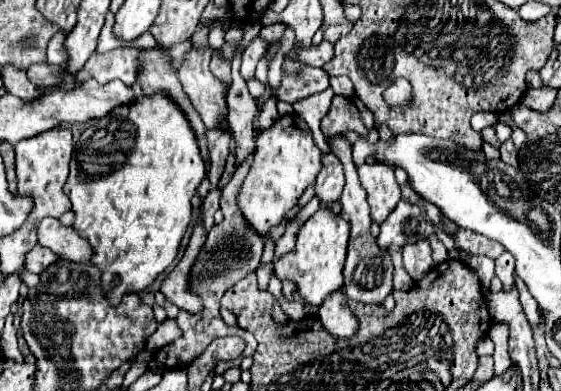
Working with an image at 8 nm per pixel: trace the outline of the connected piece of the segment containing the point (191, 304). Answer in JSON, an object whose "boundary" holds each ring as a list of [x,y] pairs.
{"boundary":[[[202,212],[194,222],[194,232],[190,238],[190,244],[184,252],[184,258],[178,262],[178,266],[172,270],[172,274],[162,282],[160,292],[166,296],[166,300],[170,300],[174,306],[178,306],[180,310],[186,310],[190,314],[198,314],[202,312],[202,300],[200,296],[190,292],[190,268],[194,264],[194,260],[198,258],[198,252],[202,250],[202,244],[206,242],[206,230],[204,230],[204,220],[202,220]]]}

